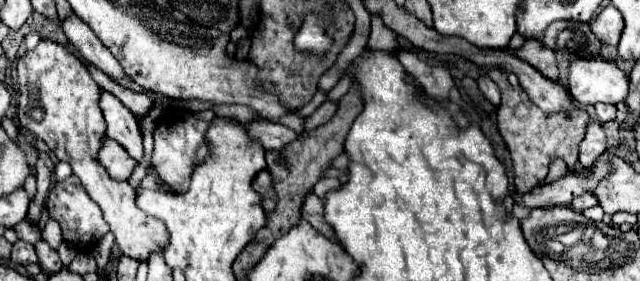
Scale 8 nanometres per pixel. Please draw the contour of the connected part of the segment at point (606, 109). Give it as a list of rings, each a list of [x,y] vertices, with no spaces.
[[[597,104],[595,112],[597,112],[599,122],[603,122],[603,124],[609,120],[615,120],[615,106],[613,104]]]

